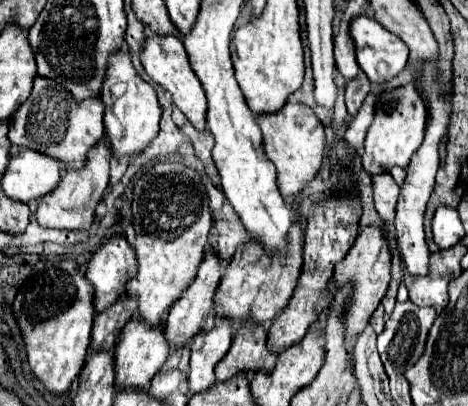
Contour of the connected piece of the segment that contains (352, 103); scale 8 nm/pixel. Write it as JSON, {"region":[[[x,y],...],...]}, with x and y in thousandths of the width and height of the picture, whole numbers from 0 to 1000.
{"region":[[[767,182],[759,197],[741,202],[737,217],[737,251],[741,251],[741,276],[750,286],[750,296],[759,291],[759,281],[767,276],[767,266],[776,261],[784,232],[793,227],[793,202],[780,182]]]}

